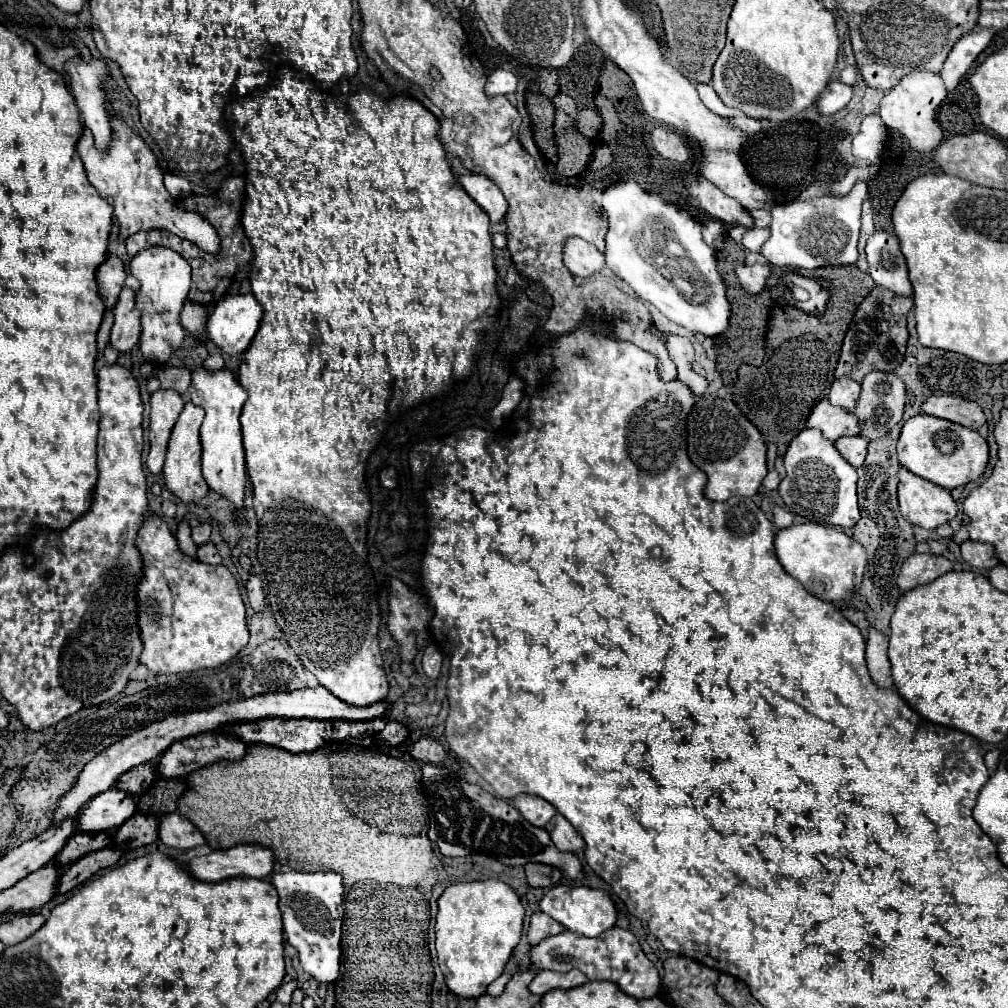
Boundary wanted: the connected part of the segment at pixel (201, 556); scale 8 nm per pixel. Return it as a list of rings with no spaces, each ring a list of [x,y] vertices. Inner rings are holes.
[[[211,542],[201,545],[197,550],[197,557],[200,561],[208,564],[218,565],[222,562],[215,545]]]

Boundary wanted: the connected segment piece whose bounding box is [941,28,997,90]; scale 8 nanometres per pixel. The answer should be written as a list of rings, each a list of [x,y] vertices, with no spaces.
[[[981,28],[981,30],[973,30],[965,36],[961,36],[957,40],[957,44],[951,48],[945,66],[941,70],[943,82],[947,90],[955,90],[955,86],[959,84],[959,80],[969,72],[973,60],[995,40],[997,30],[995,28]]]

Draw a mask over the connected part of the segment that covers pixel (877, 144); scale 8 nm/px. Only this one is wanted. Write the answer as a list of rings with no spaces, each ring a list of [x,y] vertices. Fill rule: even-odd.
[[[877,114],[865,116],[857,136],[853,138],[853,156],[869,166],[875,166],[881,156],[881,142],[885,130],[887,128]]]

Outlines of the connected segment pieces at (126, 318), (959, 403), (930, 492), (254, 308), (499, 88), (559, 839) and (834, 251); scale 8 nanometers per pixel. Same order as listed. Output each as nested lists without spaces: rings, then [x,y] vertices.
[[[129,288],[121,290],[113,314],[115,314],[115,322],[111,328],[109,346],[119,354],[127,354],[139,342],[139,334],[141,334],[139,310],[135,308],[133,302],[133,290]]]
[[[929,396],[921,404],[921,412],[957,422],[961,426],[977,430],[985,424],[985,414],[977,402],[967,402],[957,396]]]
[[[899,468],[899,506],[903,518],[915,526],[933,530],[945,522],[951,522],[957,514],[949,490],[927,482],[911,474],[907,468]]]
[[[253,294],[227,296],[207,320],[207,338],[223,354],[241,354],[251,344],[261,316],[261,304]]]
[[[497,68],[495,72],[489,74],[489,80],[485,84],[485,92],[491,94],[491,96],[511,94],[511,92],[517,90],[517,84],[519,84],[519,78],[513,72],[503,70],[503,68]]]
[[[555,814],[555,818],[545,826],[551,834],[553,844],[561,852],[581,852],[585,848],[585,840],[579,836],[579,832],[565,820],[561,814]]]
[[[857,180],[855,186],[843,196],[821,196],[777,206],[771,212],[771,238],[765,242],[761,254],[775,266],[795,266],[809,270],[829,264],[857,264],[861,206],[867,196],[869,180]]]

